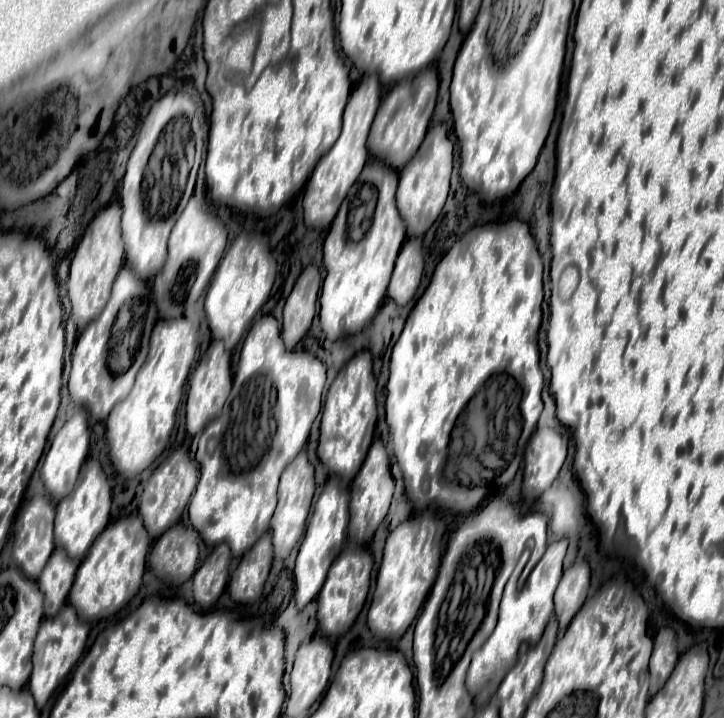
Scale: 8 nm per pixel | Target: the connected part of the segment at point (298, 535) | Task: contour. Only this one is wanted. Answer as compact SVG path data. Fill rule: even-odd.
M306 449L284 469L280 487L278 487L278 507L272 517L272 543L274 543L274 557L288 559L296 543L302 539L306 529L306 519L312 507L314 497L314 467L306 457Z

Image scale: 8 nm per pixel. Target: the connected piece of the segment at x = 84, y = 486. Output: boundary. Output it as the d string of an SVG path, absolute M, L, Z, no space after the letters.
M86 459L72 493L56 505L56 527L54 527L56 547L64 549L68 557L72 557L74 561L82 561L88 555L92 541L96 541L96 537L106 529L110 519L110 505L112 491L100 463L96 463L94 459Z

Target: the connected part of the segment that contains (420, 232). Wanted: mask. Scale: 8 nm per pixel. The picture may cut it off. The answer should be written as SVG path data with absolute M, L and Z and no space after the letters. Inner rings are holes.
M430 127L422 147L400 173L400 183L396 193L398 211L406 223L408 239L424 237L424 233L440 217L446 197L450 193L450 173L452 173L452 143L448 141L444 127Z

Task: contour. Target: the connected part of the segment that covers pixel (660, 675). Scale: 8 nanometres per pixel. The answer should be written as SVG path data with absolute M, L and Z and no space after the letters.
M660 629L654 639L654 651L650 657L650 699L664 687L664 681L672 675L678 661L676 635L672 629Z

